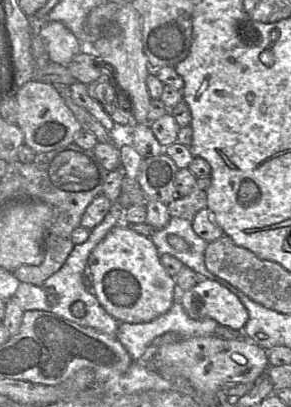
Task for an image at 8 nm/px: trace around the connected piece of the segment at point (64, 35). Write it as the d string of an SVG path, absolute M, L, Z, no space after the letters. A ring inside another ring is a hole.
M61 22L40 24L40 37L52 62L68 66L73 57L80 53L79 40Z

